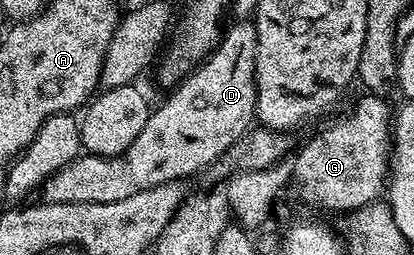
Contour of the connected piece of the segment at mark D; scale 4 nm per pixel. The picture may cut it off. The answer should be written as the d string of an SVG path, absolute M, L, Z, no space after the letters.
M240 19L235 22L237 25L229 24L223 30L220 41L216 44L216 48L208 54L207 58L195 66L175 86L176 89L160 106L153 108L146 119L146 127L142 127L142 131L138 134L138 139L134 139L134 143L130 143L130 147L126 147L126 151L117 157L93 157L91 155L81 155L76 160L69 163L66 167L62 167L52 177L47 177L42 186L44 192L43 200L47 203L118 203L118 199L130 199L130 195L138 195L138 191L146 191L150 187L158 187L162 183L170 183L171 181L183 182L184 177L192 177L195 173L203 171L207 165L212 165L220 156L227 154L237 141L241 140L247 134L248 130L253 128L256 121L256 52L258 51L258 35L256 34L256 26L251 20Z

